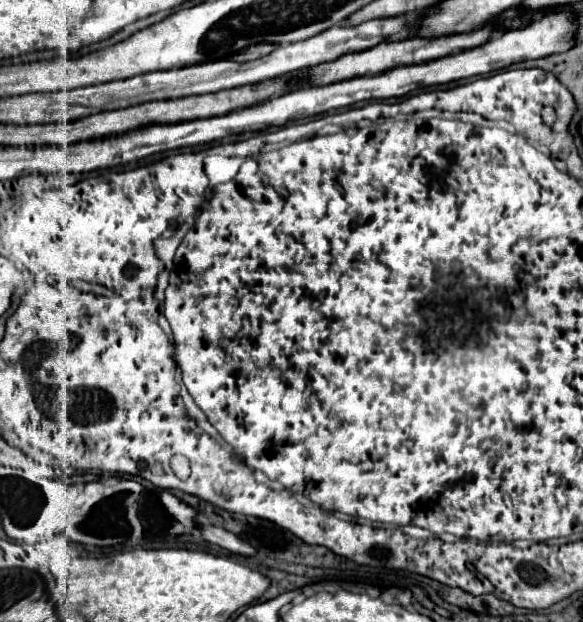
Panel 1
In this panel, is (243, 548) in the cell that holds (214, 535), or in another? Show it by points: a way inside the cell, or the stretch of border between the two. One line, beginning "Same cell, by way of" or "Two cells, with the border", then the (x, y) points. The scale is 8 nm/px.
Same cell, by way of (228, 540)

